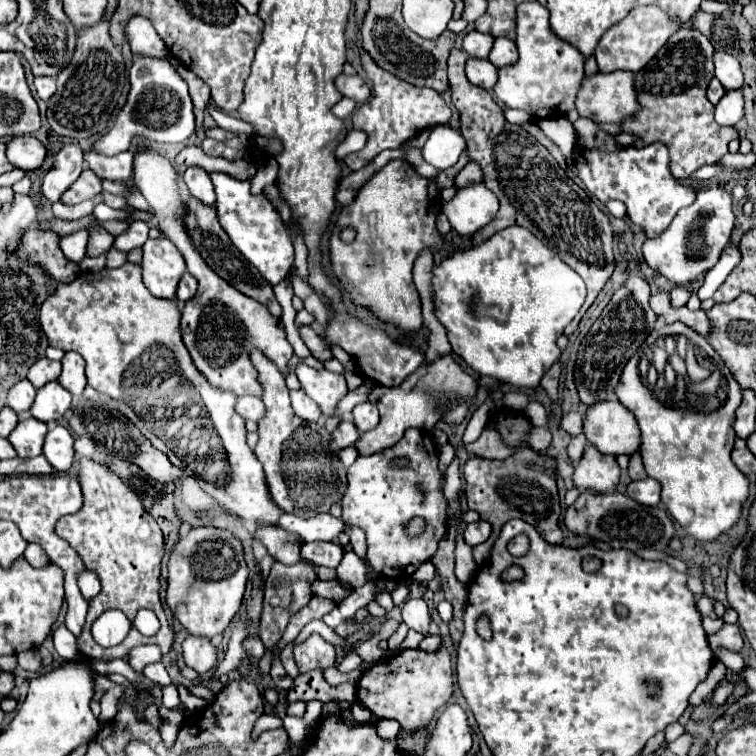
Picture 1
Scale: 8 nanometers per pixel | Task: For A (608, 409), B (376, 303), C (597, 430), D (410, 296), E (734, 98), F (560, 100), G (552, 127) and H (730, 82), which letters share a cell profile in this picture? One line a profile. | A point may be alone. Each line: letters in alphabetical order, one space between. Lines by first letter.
A C
B D
E
F
G
H

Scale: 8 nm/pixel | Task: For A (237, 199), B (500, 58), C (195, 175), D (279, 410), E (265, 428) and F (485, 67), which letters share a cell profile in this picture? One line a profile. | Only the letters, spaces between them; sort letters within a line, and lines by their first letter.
A
B
C
D E
F

